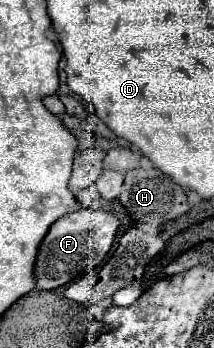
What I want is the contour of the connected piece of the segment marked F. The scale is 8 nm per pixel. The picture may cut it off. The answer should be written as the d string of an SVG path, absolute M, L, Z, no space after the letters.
M82 207L58 219L46 233L46 239L40 243L38 259L34 263L34 279L36 279L34 289L50 291L62 287L70 281L76 281L86 269L100 265L102 253L106 255L112 247L116 229L118 229L118 219L102 209L96 211L96 209Z

